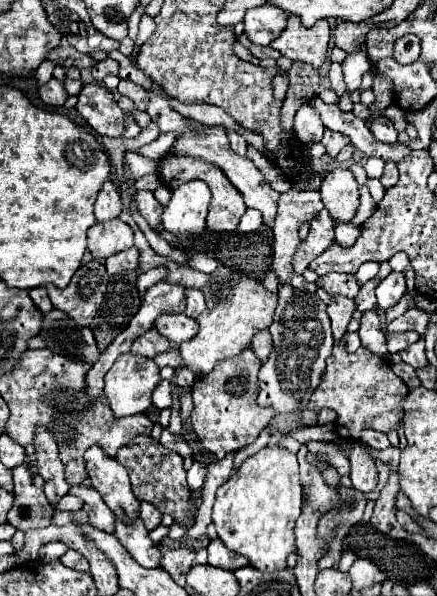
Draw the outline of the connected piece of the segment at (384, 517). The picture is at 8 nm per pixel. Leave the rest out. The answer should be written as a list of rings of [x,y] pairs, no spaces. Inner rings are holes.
[[[390,471],[388,483],[384,485],[384,489],[380,491],[380,497],[376,499],[376,507],[372,513],[370,523],[380,531],[386,533],[390,537],[402,537],[406,539],[408,533],[404,527],[400,527],[400,523],[396,521],[396,497],[398,497],[400,485],[398,485],[398,471]]]

